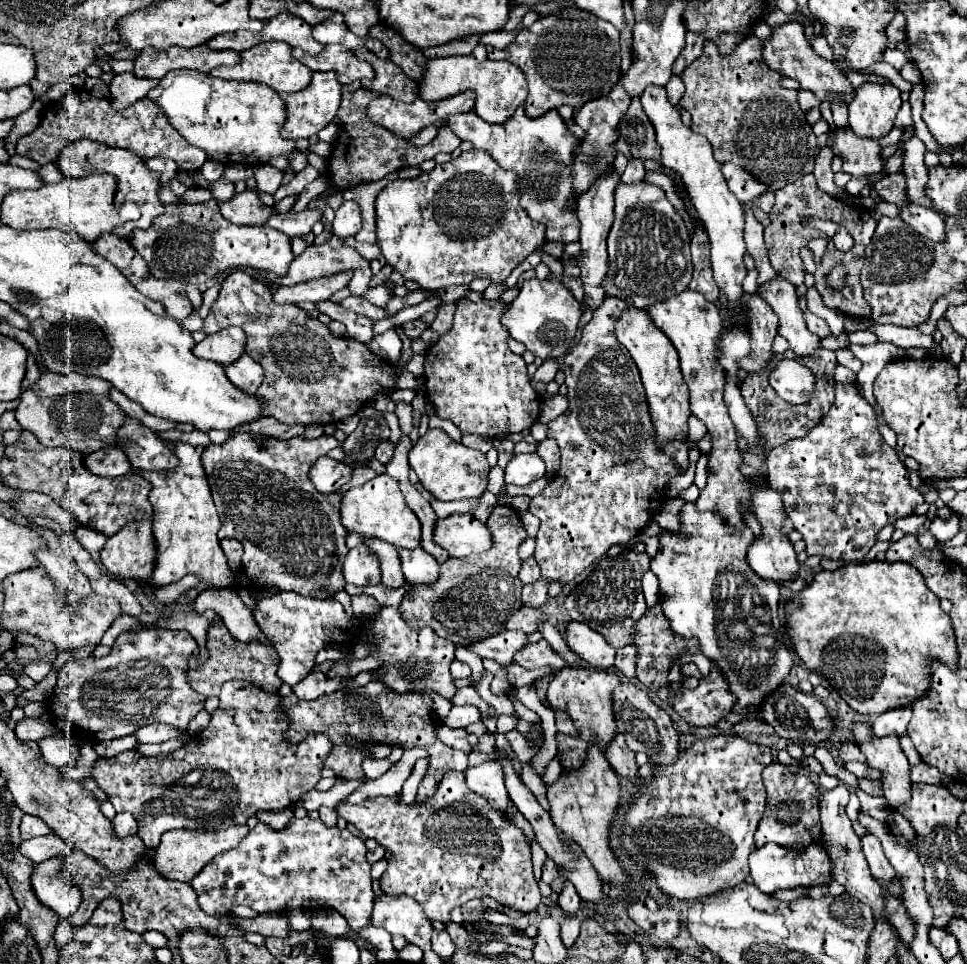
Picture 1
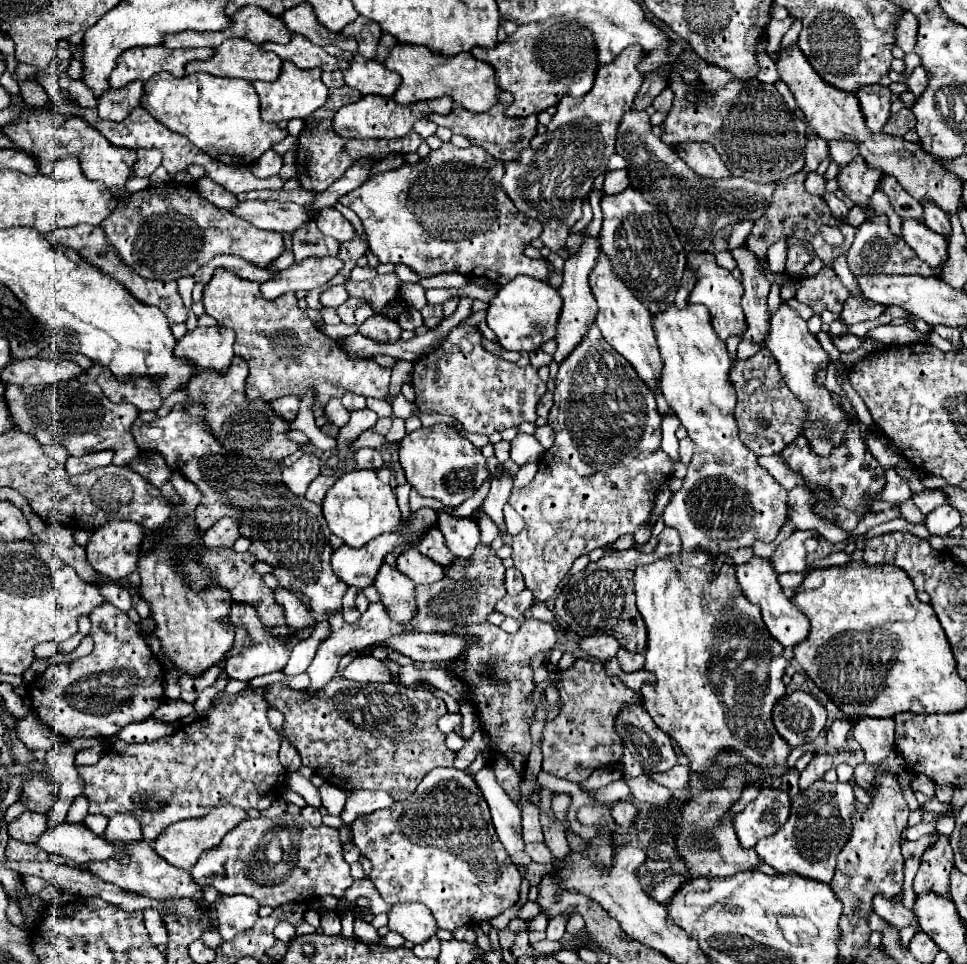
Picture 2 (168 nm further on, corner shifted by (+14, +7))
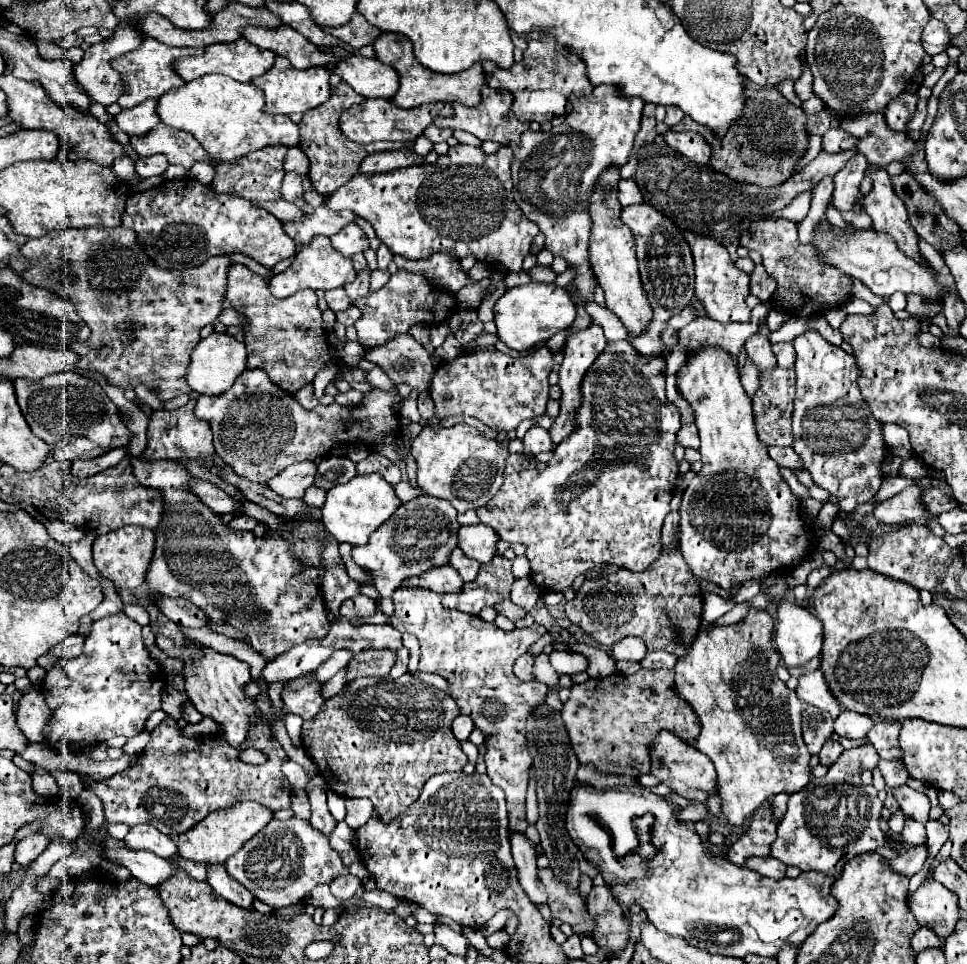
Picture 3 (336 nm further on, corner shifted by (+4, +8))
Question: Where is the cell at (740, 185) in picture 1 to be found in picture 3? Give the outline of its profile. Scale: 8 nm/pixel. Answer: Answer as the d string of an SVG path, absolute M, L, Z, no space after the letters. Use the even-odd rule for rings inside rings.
M668 129L666 133L662 133L662 137L668 147L686 155L694 163L706 165L710 161L710 145L698 133L676 133Z

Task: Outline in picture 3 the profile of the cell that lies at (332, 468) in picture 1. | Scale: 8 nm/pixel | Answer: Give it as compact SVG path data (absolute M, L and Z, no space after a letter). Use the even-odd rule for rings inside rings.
M302 461L286 467L282 473L274 475L266 485L284 499L302 499L304 491L314 483L316 465Z

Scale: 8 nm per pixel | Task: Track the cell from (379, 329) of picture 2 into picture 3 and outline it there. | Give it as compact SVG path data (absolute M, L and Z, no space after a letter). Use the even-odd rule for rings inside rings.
M408 333L396 335L386 345L366 349L364 359L382 367L394 385L406 383L416 391L430 389L430 377L438 367L438 361L430 359L430 353Z

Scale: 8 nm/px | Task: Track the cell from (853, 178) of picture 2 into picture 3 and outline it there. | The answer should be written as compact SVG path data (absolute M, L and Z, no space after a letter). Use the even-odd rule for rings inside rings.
M868 167L866 175L874 181L874 189L864 197L864 211L872 217L872 227L878 233L888 233L914 261L926 263L918 249L918 235L910 225L902 199L892 189L888 173Z

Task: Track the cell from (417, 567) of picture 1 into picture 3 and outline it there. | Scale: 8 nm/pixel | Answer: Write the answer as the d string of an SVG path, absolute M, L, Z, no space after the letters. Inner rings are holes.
M438 567L420 575L420 587L434 593L460 593L462 585L464 581L454 567Z

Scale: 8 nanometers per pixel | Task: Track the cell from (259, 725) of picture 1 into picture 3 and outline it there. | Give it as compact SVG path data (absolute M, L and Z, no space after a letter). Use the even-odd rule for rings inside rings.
M168 717L152 731L152 739L134 767L104 781L81 779L81 782L85 789L96 791L102 799L108 823L124 823L128 827L146 823L160 833L178 835L186 833L208 813L246 799L272 811L290 809L292 789L280 771L286 759L282 745L270 737L270 729L264 725L252 727L246 743L240 749L234 749L220 737L182 737L176 721ZM248 747L264 751L268 761L260 767L242 763L238 753Z

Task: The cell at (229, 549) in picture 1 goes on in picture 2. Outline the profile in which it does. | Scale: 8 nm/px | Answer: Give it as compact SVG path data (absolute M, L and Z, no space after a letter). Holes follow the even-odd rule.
M222 518L212 528L202 533L206 548L232 548L238 538L240 538L238 524L232 518Z

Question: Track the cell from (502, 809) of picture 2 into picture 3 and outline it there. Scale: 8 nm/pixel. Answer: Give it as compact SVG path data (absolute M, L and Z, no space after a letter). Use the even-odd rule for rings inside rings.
M512 833L510 835L510 843L512 843L512 855L514 855L514 863L518 869L518 881L524 889L524 893L528 895L528 899L540 907L548 901L546 889L542 887L540 879L538 879L538 867L536 867L536 847L520 833Z

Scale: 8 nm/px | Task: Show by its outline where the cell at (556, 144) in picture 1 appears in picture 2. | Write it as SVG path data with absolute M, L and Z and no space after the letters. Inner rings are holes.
M498 102L494 108L490 108L488 112L476 114L470 112L466 108L458 108L454 106L450 114L440 116L440 114L432 114L428 116L428 120L432 120L438 126L446 126L452 130L452 134L462 134L468 136L468 140L476 146L482 146L486 152L490 152L492 156L496 156L496 160L508 162L508 160L518 160L520 152L530 148L530 140L536 136L536 128L538 128L538 116L526 116L526 118L510 118L506 116L502 102Z

